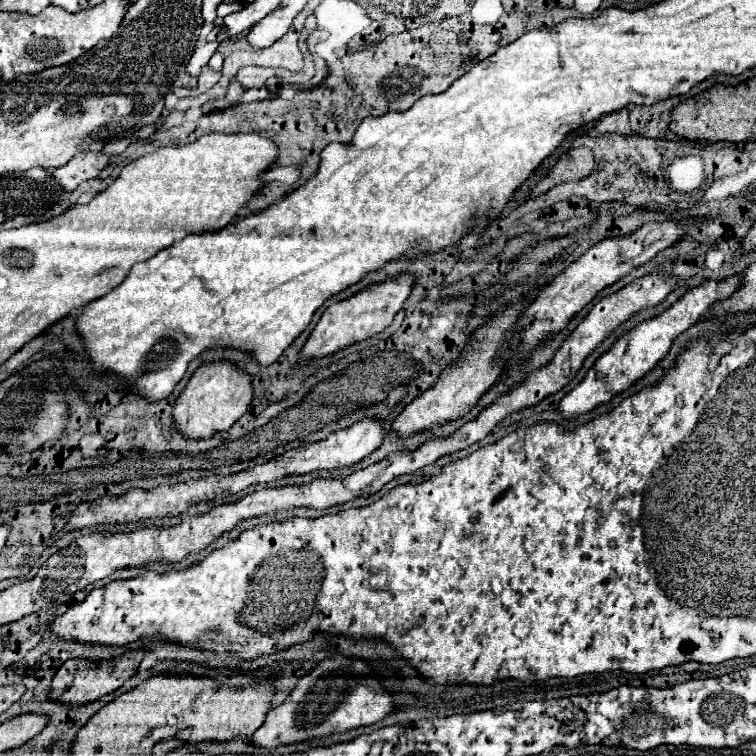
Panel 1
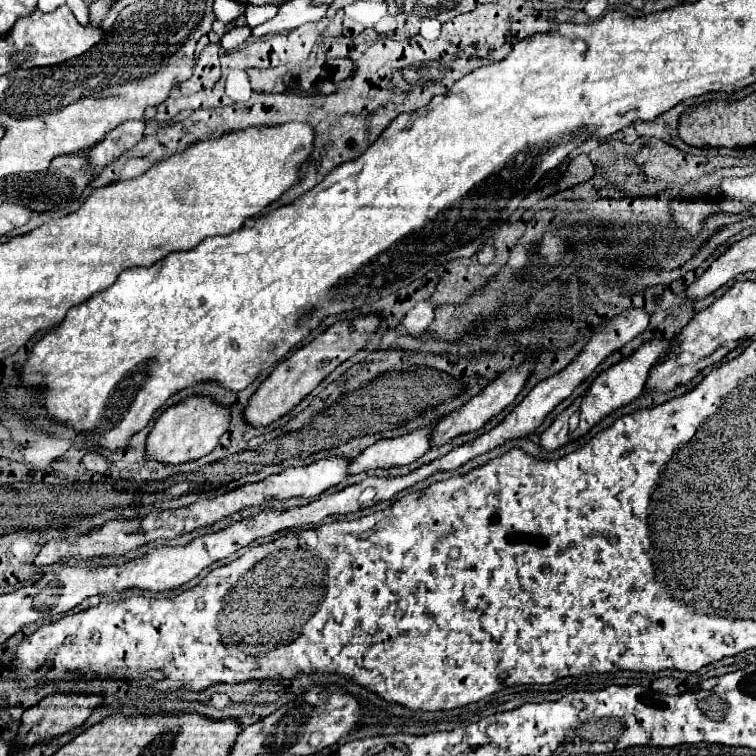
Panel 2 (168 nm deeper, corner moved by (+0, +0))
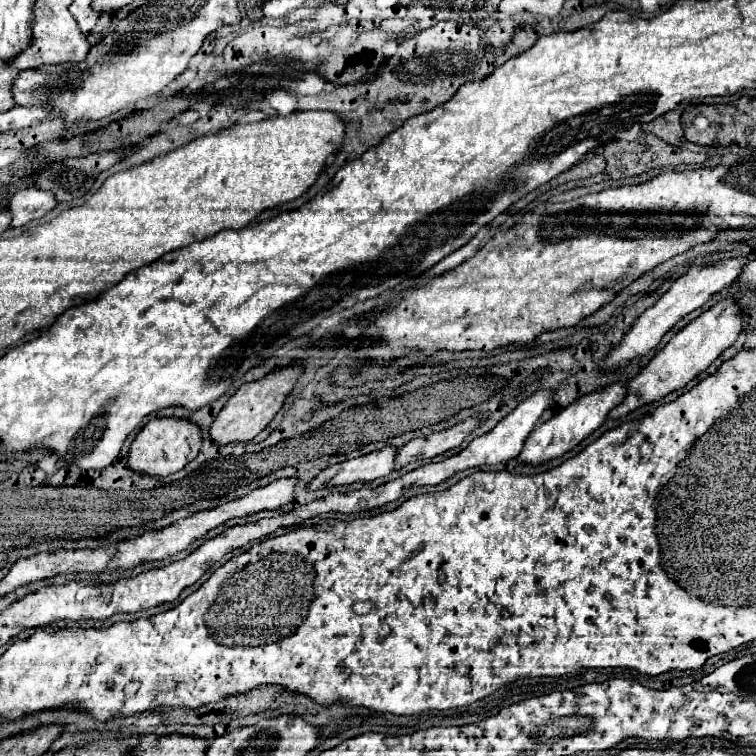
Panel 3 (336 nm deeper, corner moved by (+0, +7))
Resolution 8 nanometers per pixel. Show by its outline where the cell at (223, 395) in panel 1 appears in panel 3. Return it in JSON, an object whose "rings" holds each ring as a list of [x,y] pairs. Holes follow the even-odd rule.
{"rings":[[[156,417],[148,421],[132,441],[128,453],[128,465],[138,473],[148,473],[154,477],[170,475],[180,471],[184,465],[188,465],[200,453],[200,447],[202,447],[200,425],[180,417]]]}

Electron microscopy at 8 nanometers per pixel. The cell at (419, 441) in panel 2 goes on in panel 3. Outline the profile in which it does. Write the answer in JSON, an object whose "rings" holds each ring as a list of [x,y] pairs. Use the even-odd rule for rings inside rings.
{"rings":[[[386,445],[368,455],[360,455],[356,459],[336,463],[332,467],[326,467],[318,477],[314,477],[308,483],[308,489],[348,485],[354,481],[374,481],[374,479],[386,477],[394,471],[396,455],[398,455],[398,447]]]}

